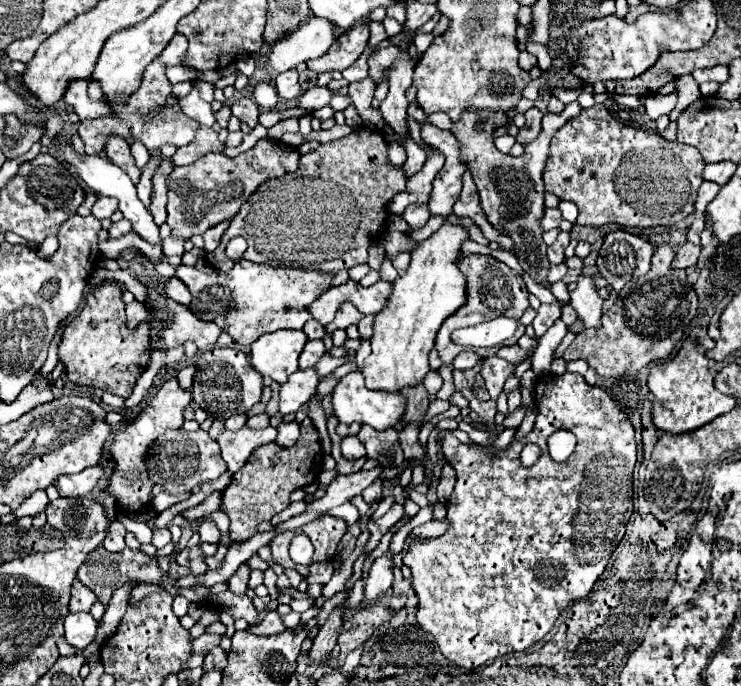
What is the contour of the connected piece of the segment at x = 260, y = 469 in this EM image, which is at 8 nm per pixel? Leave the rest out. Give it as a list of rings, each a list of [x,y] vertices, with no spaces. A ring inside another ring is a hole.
[[[311,418],[301,422],[301,436],[295,446],[279,448],[275,442],[259,446],[251,452],[245,466],[233,474],[233,482],[221,494],[221,506],[231,520],[231,540],[243,542],[255,534],[255,528],[271,520],[275,514],[285,510],[289,502],[289,494],[297,488],[305,488],[317,480],[319,468],[323,466],[323,452],[319,444],[319,434]]]

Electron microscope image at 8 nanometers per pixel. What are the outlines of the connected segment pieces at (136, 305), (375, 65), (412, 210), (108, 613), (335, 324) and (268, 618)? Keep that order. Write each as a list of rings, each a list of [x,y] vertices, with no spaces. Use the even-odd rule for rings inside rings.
[[[133,300],[131,304],[127,304],[127,324],[133,328],[133,326],[137,326],[139,322],[143,322],[147,318],[147,310],[145,310],[145,306],[141,304],[141,302],[137,302],[137,300]]]
[[[389,46],[389,48],[381,48],[377,52],[373,52],[368,59],[368,74],[373,78],[375,84],[379,84],[379,80],[383,78],[383,72],[391,66],[391,62],[399,56],[399,48],[397,46]]]
[[[411,204],[407,206],[407,210],[403,212],[403,218],[407,220],[409,228],[421,228],[425,226],[425,222],[429,220],[429,208],[427,204]]]
[[[127,586],[117,588],[117,592],[113,592],[113,598],[101,618],[101,628],[99,628],[99,634],[95,640],[99,646],[117,632],[117,626],[125,614],[125,610],[127,610]]]
[[[343,302],[341,308],[339,308],[339,312],[337,312],[337,316],[335,316],[335,320],[329,322],[329,326],[325,326],[325,328],[327,328],[327,332],[333,332],[337,328],[345,330],[347,326],[357,324],[361,318],[363,318],[363,314],[351,302]]]
[[[267,612],[265,618],[263,618],[263,622],[261,622],[259,626],[249,628],[249,632],[269,636],[269,634],[277,634],[277,632],[281,632],[281,628],[285,628],[285,624],[283,624],[283,620],[279,618],[279,614],[277,614],[277,612]]]

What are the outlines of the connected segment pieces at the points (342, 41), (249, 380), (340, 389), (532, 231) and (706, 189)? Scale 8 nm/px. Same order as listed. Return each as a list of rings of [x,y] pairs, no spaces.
[[[357,26],[357,28],[341,34],[337,38],[337,42],[333,42],[333,48],[329,48],[329,52],[325,52],[325,56],[321,56],[317,60],[309,60],[307,66],[317,74],[333,72],[333,70],[343,72],[363,54],[363,50],[367,48],[367,42],[369,42],[369,28]]]
[[[209,348],[197,358],[197,372],[193,376],[193,400],[213,418],[227,420],[233,414],[241,414],[251,410],[259,400],[263,392],[263,378],[251,368],[249,358],[239,348]]]
[[[351,372],[341,378],[341,382],[333,390],[333,414],[343,424],[367,424],[375,430],[387,430],[395,428],[401,430],[401,418],[405,414],[405,402],[407,398],[401,392],[381,392],[381,390],[369,390],[365,386],[365,378],[361,372]]]
[[[571,102],[565,106],[561,114],[545,114],[541,134],[531,142],[531,146],[525,146],[525,152],[521,158],[513,158],[511,154],[501,154],[493,146],[493,134],[495,134],[495,114],[503,112],[461,112],[461,120],[453,124],[451,132],[457,136],[461,144],[461,160],[465,160],[467,172],[473,176],[473,182],[477,186],[477,192],[481,196],[481,208],[487,216],[487,222],[499,230],[499,234],[507,234],[513,240],[515,258],[519,260],[521,268],[537,282],[545,284],[549,274],[549,260],[547,260],[547,246],[541,238],[541,218],[545,214],[543,206],[543,168],[549,158],[549,142],[557,128],[561,128],[569,118],[577,116],[581,112],[581,106],[577,102]]]
[[[703,182],[703,184],[701,184],[701,188],[699,188],[697,202],[695,202],[695,210],[697,210],[697,212],[705,212],[707,204],[717,196],[719,188],[721,188],[721,186],[719,186],[719,184],[715,184],[715,182]]]

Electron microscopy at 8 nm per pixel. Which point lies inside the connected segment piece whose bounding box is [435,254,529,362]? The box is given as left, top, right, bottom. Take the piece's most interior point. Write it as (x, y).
(493, 290)

